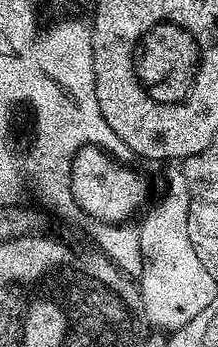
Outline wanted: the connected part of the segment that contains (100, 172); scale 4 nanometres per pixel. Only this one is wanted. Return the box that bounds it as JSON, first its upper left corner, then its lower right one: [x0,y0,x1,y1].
[73,145,145,223]

